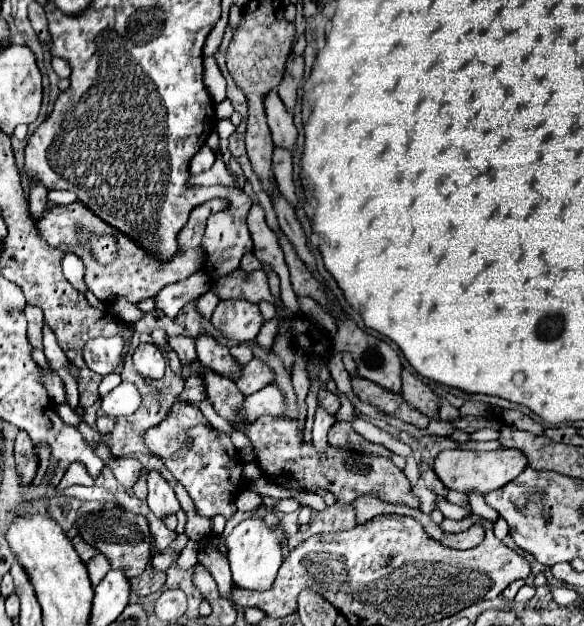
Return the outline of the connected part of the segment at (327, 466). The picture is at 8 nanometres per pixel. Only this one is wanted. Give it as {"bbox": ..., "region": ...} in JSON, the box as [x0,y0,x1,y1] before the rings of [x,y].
{"bbox":[246,415,418,509],"region":[[[262,415],[254,423],[248,425],[246,435],[254,443],[254,453],[258,457],[258,465],[268,481],[274,481],[276,485],[282,485],[286,489],[296,491],[312,491],[312,489],[328,489],[334,493],[336,503],[350,505],[356,497],[372,493],[388,503],[400,503],[408,505],[412,509],[418,509],[418,497],[412,493],[410,481],[406,475],[386,457],[372,457],[368,453],[352,453],[346,449],[334,449],[330,447],[326,455],[318,455],[314,445],[306,443],[302,437],[298,437],[296,429],[298,421],[288,417],[272,417]]]}

